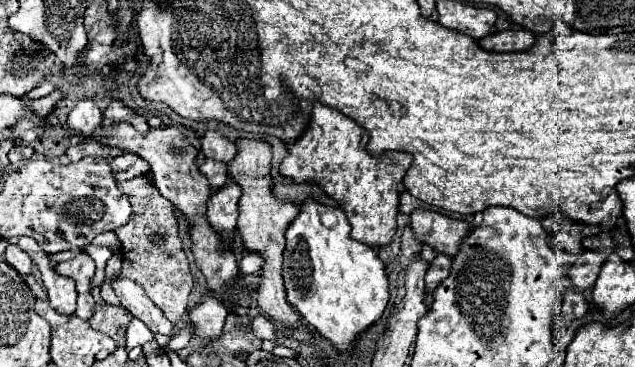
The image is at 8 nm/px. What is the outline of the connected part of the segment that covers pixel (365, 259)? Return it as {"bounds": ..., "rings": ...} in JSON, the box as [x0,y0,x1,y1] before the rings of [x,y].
{"bounds":[284,199,388,351],"rings":[[[306,199],[306,203],[300,205],[300,213],[286,229],[284,285],[288,303],[300,311],[306,323],[330,339],[338,351],[346,351],[358,333],[378,321],[388,303],[388,279],[378,253],[370,245],[350,237],[350,223],[340,207],[328,207],[314,199]]]}

